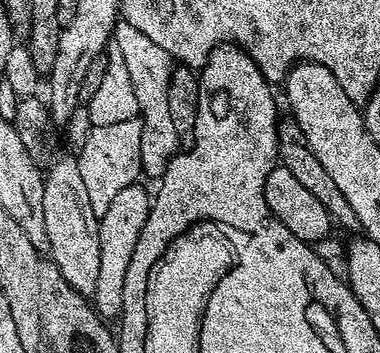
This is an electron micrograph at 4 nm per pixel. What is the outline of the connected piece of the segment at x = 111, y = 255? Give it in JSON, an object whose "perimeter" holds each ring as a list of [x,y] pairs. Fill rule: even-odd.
{"perimeter":[[[136,183],[119,190],[119,194],[115,194],[115,202],[111,202],[111,206],[99,220],[97,237],[99,238],[101,265],[99,266],[99,282],[95,293],[95,300],[98,300],[98,304],[95,304],[95,308],[105,318],[108,316],[120,317],[124,282],[128,277],[132,258],[139,252],[141,232],[144,229],[144,223],[147,222],[151,205],[150,194],[148,196],[141,187],[140,183]]]}

